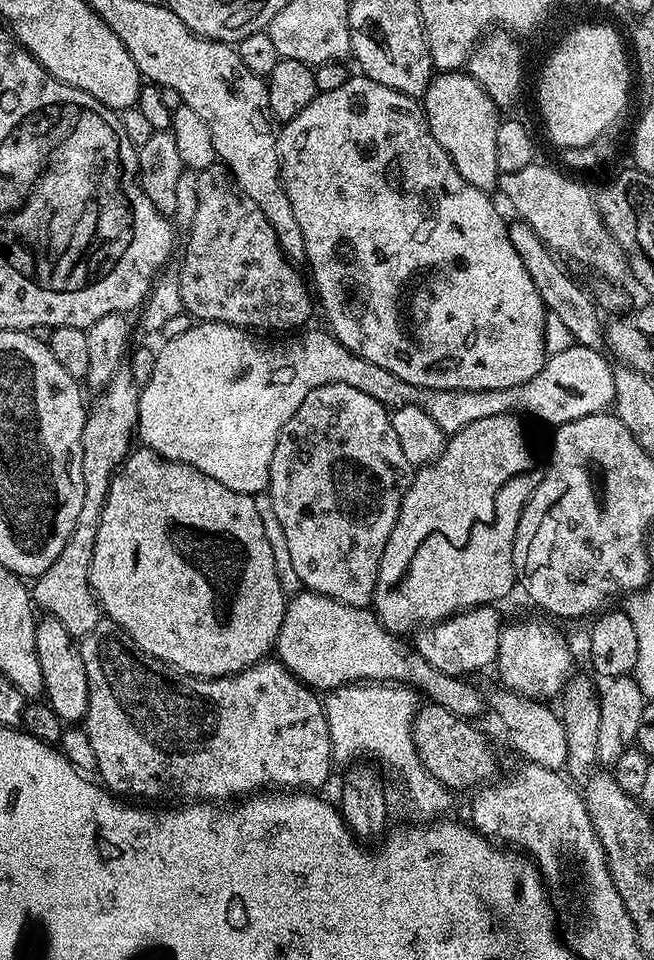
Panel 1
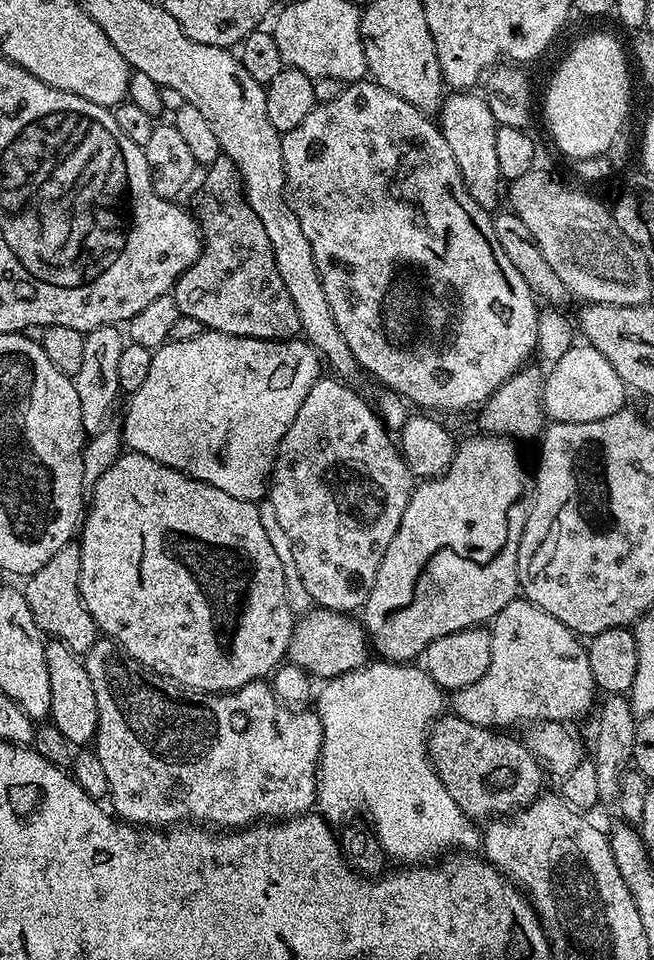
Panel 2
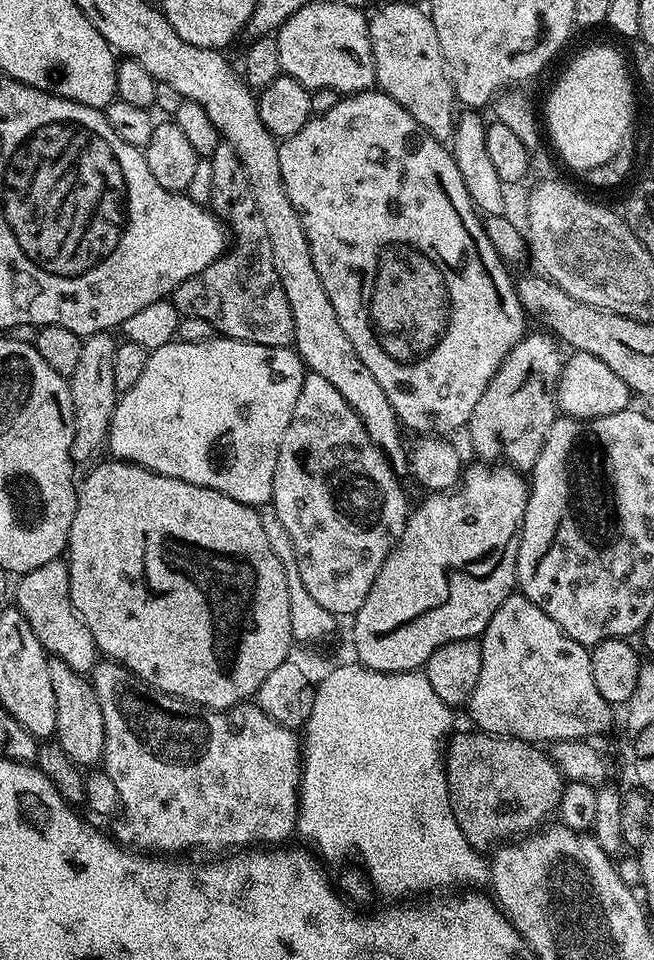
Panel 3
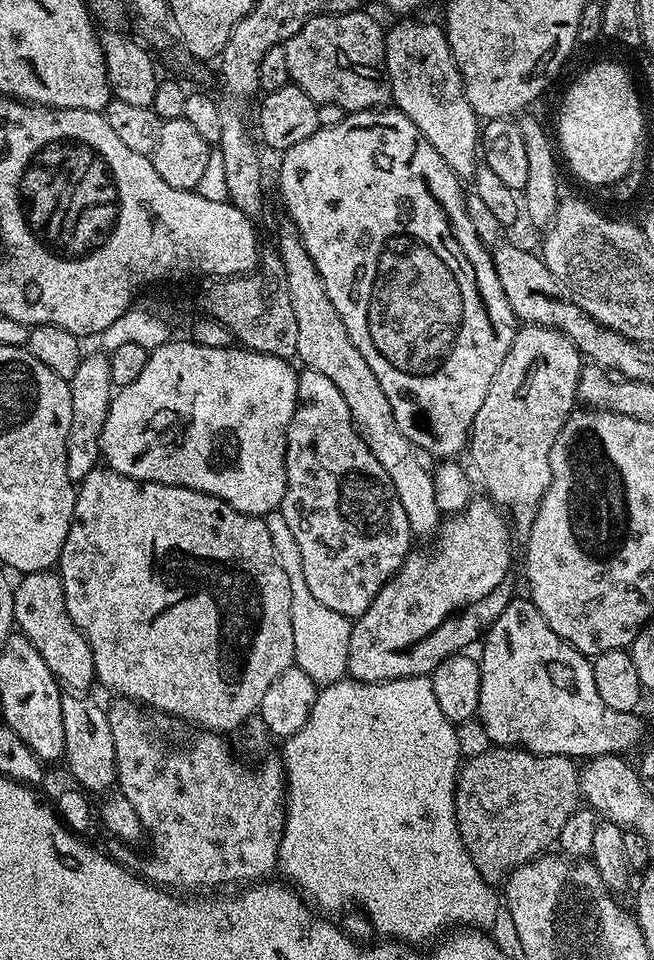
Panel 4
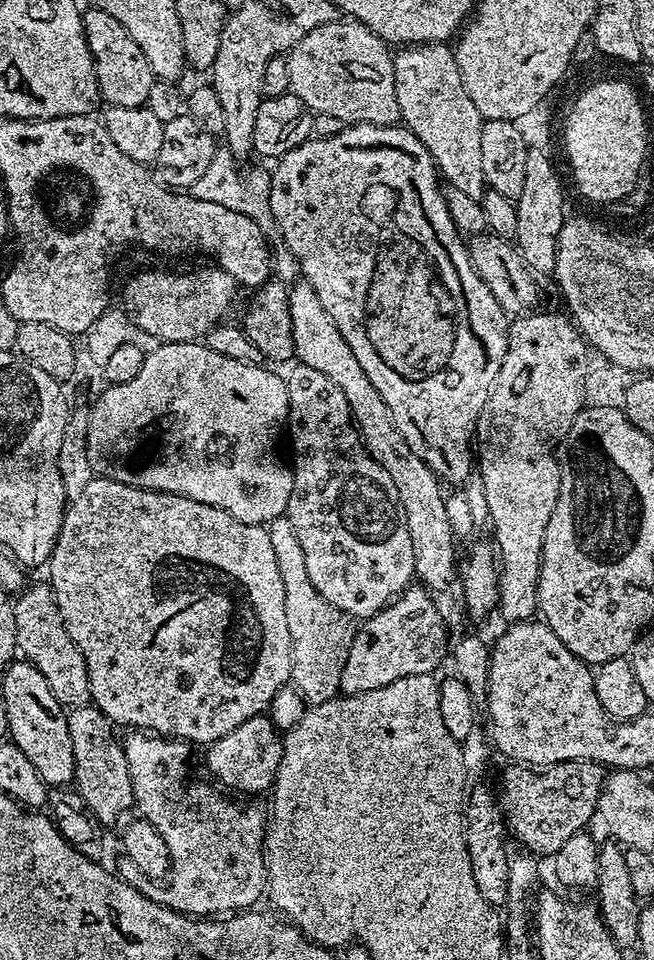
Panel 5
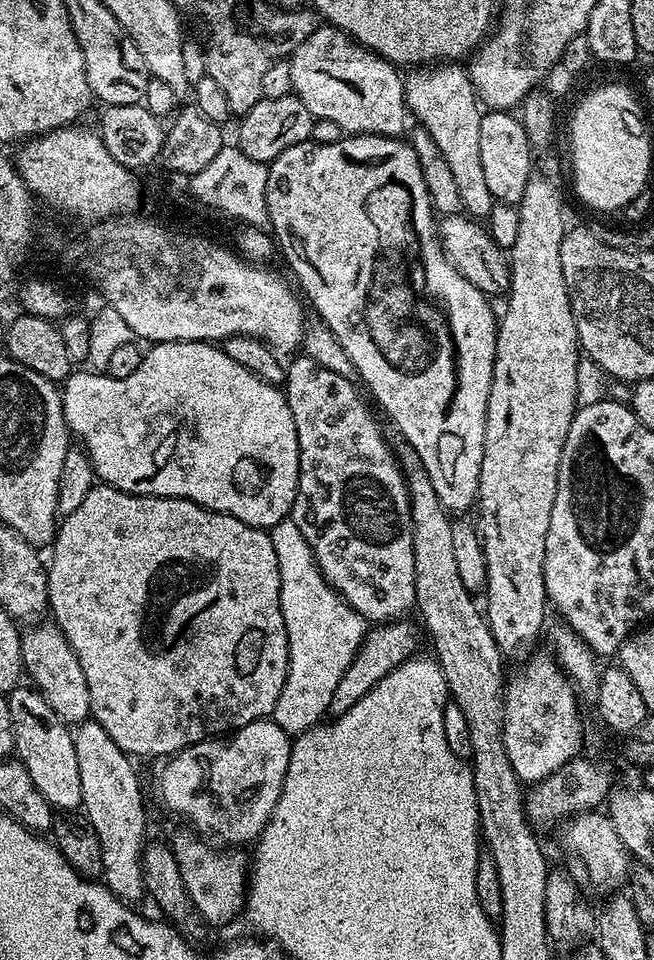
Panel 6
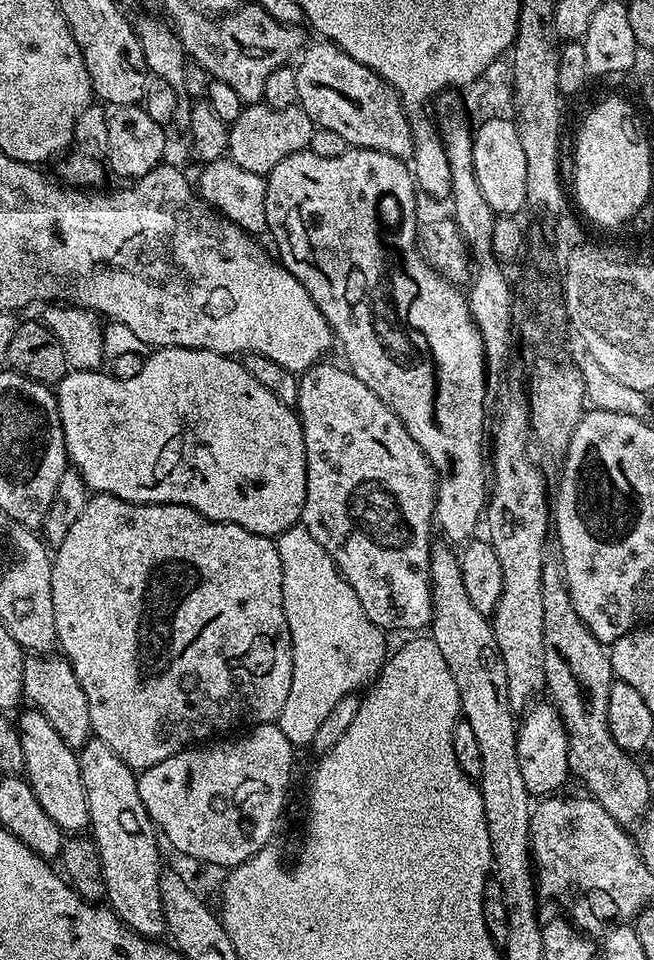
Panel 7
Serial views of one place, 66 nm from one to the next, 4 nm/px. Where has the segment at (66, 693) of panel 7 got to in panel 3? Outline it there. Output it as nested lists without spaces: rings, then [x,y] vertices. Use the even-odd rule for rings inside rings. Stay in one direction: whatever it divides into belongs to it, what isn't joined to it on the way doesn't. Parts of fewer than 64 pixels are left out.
[[[63,559],[46,562],[38,570],[30,570],[14,584],[14,606],[30,622],[30,630],[38,634],[49,657],[66,662],[70,670],[81,674],[91,673],[98,663],[98,649],[86,622],[76,613],[70,598],[70,574]]]

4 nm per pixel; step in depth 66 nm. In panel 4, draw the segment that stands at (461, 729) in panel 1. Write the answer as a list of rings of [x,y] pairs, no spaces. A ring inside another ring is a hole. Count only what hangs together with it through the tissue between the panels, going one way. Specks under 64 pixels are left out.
[[[488,746],[485,752],[467,757],[456,773],[456,825],[478,874],[493,886],[503,885],[517,865],[547,853],[559,841],[566,818],[581,804],[578,764],[570,756],[535,756],[515,746]]]

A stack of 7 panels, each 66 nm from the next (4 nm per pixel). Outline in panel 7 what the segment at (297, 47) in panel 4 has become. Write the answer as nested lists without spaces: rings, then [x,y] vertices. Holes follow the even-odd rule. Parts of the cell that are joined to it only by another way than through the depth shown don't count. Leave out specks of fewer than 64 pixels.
[[[331,42],[316,43],[320,44],[309,43],[303,49],[299,57],[300,64],[296,68],[298,104],[306,110],[313,125],[334,130],[334,134],[346,138],[346,142],[353,148],[378,148],[401,158],[411,157],[412,135],[408,125],[410,116],[409,113],[404,113],[405,105],[397,92],[377,72],[362,66],[362,62],[354,62],[354,58],[350,58],[350,54],[346,54],[338,45]]]

